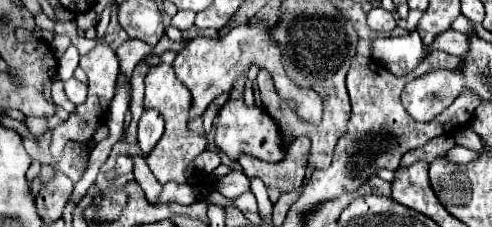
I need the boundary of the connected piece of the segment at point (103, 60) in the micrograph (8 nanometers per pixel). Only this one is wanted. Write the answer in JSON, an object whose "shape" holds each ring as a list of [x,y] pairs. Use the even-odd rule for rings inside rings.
{"shape":[[[96,45],[90,53],[86,53],[82,59],[80,59],[80,67],[86,71],[88,75],[88,97],[82,105],[76,105],[74,113],[68,115],[68,119],[64,119],[60,125],[56,125],[54,129],[50,129],[52,133],[52,141],[50,141],[50,155],[52,155],[52,161],[50,165],[44,165],[42,171],[40,171],[40,183],[46,185],[52,181],[54,173],[56,173],[56,165],[60,163],[62,159],[62,153],[64,153],[64,147],[68,141],[76,141],[76,143],[86,143],[88,139],[94,137],[96,129],[100,125],[106,123],[106,117],[108,117],[108,107],[110,107],[110,101],[114,97],[114,87],[116,87],[116,77],[118,77],[118,57],[116,53],[108,47],[108,45]]]}

